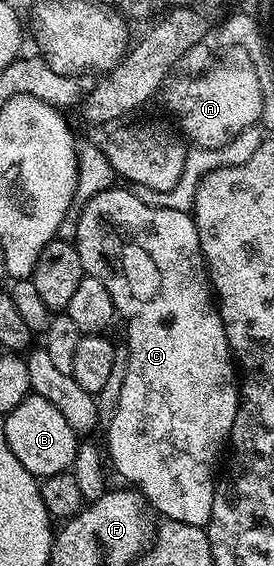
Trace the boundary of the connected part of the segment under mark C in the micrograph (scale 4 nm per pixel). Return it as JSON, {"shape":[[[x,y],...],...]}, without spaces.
{"shape":[[[119,185],[111,187],[108,191],[97,192],[93,198],[84,205],[83,211],[79,215],[79,223],[76,225],[76,235],[74,237],[74,244],[79,248],[79,256],[81,257],[81,265],[83,266],[84,272],[90,278],[101,281],[101,285],[105,285],[105,289],[109,289],[109,297],[113,297],[113,305],[115,306],[116,312],[127,322],[127,339],[125,339],[125,346],[128,349],[128,361],[127,367],[121,371],[121,379],[123,377],[123,384],[119,387],[119,400],[115,403],[115,416],[111,419],[111,424],[107,427],[107,451],[111,454],[111,461],[109,457],[109,463],[115,466],[115,471],[123,479],[128,479],[128,484],[134,485],[139,494],[143,496],[144,500],[148,504],[151,503],[160,511],[160,516],[163,519],[172,519],[173,521],[181,521],[185,525],[193,525],[194,527],[206,528],[209,517],[211,516],[211,510],[213,509],[213,497],[215,496],[215,485],[217,482],[217,467],[215,471],[215,458],[218,457],[219,451],[218,447],[228,442],[229,436],[231,434],[231,426],[233,421],[237,417],[237,409],[239,408],[239,383],[237,382],[237,367],[233,362],[232,355],[233,352],[227,345],[227,338],[225,337],[225,329],[223,328],[223,318],[219,316],[217,310],[216,300],[213,298],[213,288],[209,282],[209,276],[207,274],[207,264],[203,261],[203,250],[199,244],[199,234],[197,233],[197,225],[195,224],[194,218],[186,211],[177,211],[171,208],[165,207],[154,207],[150,202],[147,203],[143,199],[138,199],[131,191],[122,191]]]}

